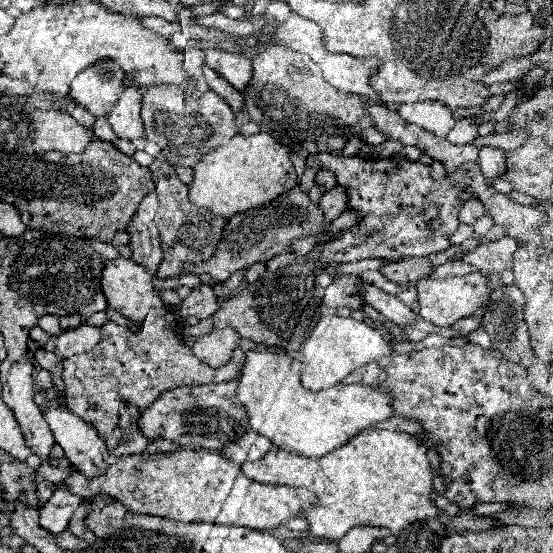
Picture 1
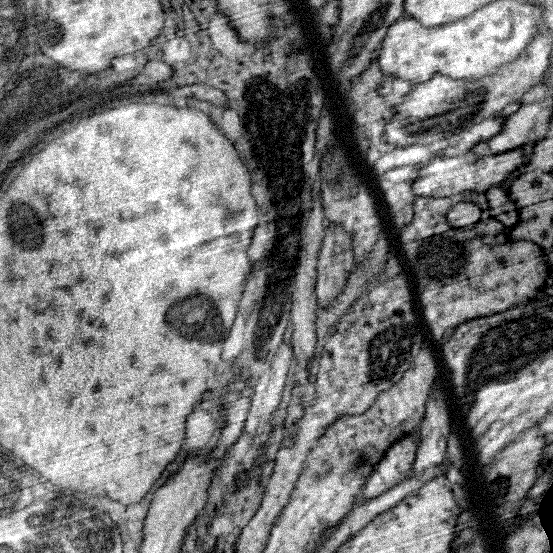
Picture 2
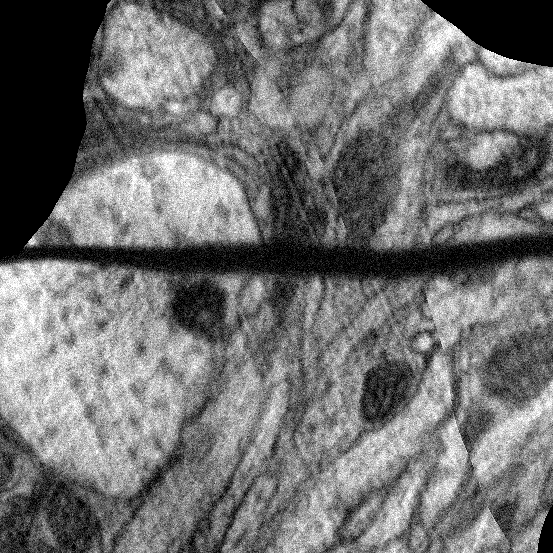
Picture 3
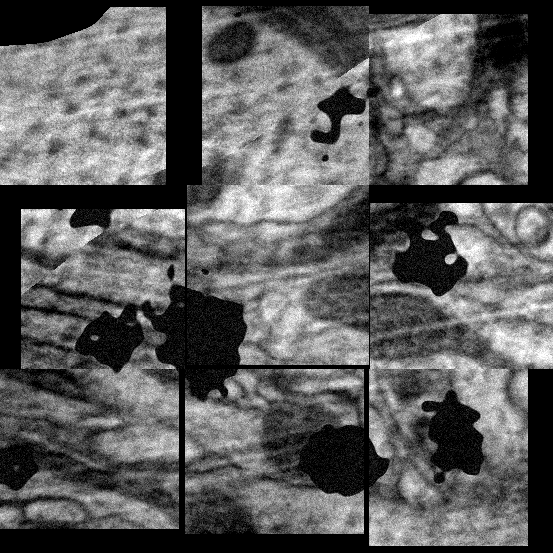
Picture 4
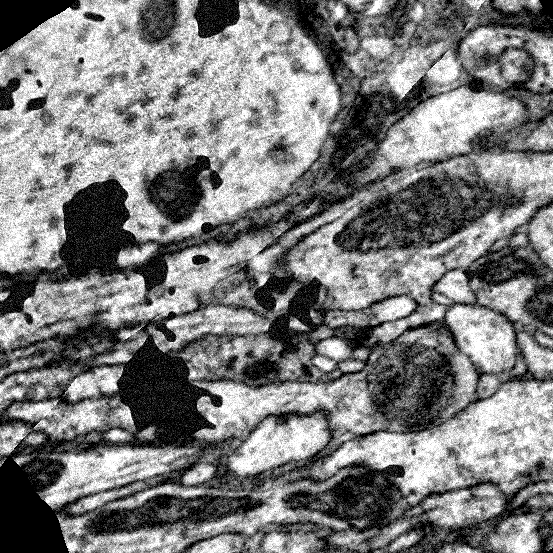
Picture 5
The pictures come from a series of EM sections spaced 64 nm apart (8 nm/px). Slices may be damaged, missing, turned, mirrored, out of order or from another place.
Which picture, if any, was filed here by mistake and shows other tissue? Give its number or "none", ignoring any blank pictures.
1

